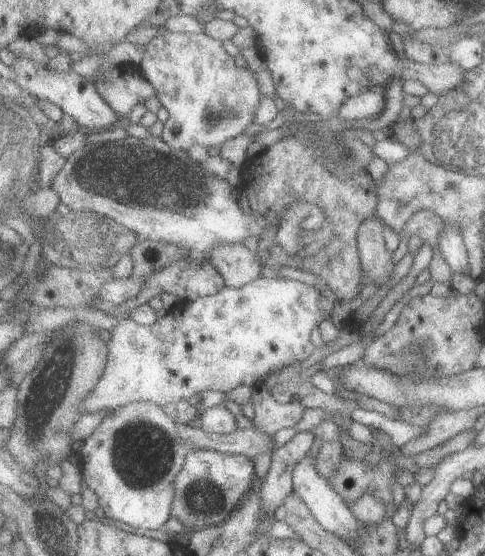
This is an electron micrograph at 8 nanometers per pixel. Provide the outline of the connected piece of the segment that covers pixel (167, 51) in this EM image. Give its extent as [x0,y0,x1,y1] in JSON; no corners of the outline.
[142,32,262,150]

